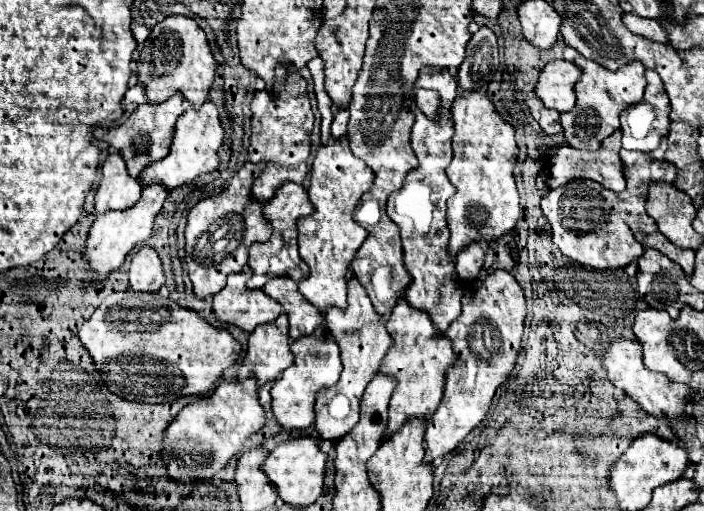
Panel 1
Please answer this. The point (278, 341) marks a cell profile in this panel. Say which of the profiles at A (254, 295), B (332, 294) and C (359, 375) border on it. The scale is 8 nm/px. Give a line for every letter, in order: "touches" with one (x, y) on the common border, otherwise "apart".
A: touches (264, 323)
B: apart
C: apart

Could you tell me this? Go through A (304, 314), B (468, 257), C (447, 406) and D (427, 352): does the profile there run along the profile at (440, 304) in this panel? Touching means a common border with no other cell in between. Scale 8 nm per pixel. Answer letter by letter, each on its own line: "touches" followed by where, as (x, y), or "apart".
A: apart
B: touches (456, 271)
C: touches (460, 311)
D: touches (426, 312)

